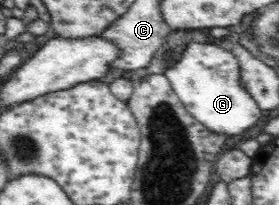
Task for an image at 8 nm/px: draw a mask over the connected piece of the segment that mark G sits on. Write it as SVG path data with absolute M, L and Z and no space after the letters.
M191 42L186 45L182 58L170 67L166 67L164 74L170 81L171 87L183 102L187 111L197 122L211 133L234 136L255 126L263 110L257 100L251 97L247 86L241 80L241 61L233 52L225 50L217 44Z

